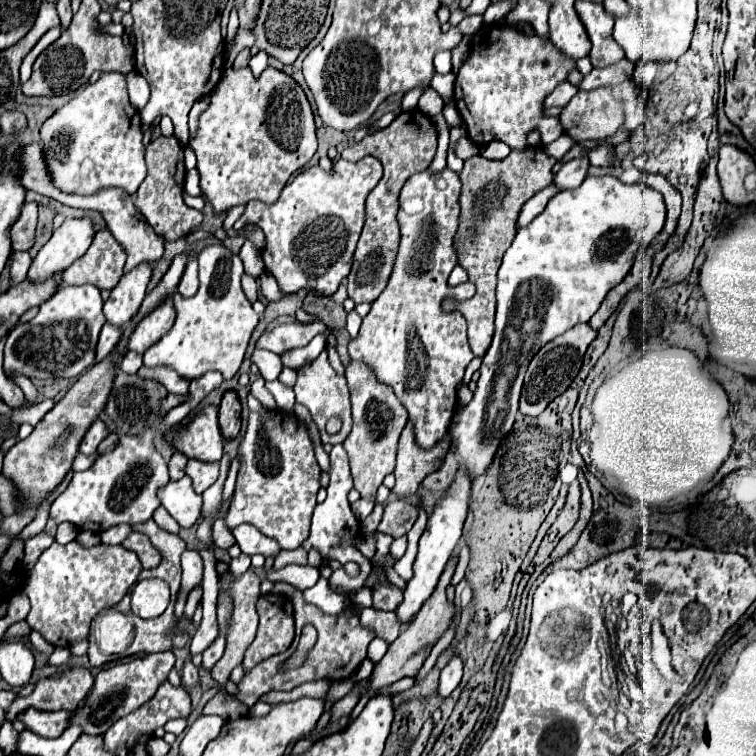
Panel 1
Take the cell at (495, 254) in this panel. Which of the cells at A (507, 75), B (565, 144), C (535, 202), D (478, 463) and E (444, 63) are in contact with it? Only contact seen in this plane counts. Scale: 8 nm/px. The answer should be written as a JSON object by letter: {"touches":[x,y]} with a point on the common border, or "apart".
{"A":{"touches":[519,148]},"B":{"touches":[548,153]},"C":{"touches":[526,201]},"D":{"touches":[496,291]},"E":"apart"}

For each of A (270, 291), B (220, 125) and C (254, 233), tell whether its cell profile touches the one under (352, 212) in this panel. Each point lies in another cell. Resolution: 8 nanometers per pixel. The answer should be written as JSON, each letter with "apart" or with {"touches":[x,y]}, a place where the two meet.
{"A":{"touches":[277,282]},"B":{"touches":[265,202]},"C":{"touches":[259,227]}}

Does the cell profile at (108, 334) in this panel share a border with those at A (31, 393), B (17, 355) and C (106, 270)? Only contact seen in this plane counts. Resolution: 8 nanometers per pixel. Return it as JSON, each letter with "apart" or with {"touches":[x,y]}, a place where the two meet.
{"A":"apart","B":{"touches":[97,342]},"C":"apart"}

